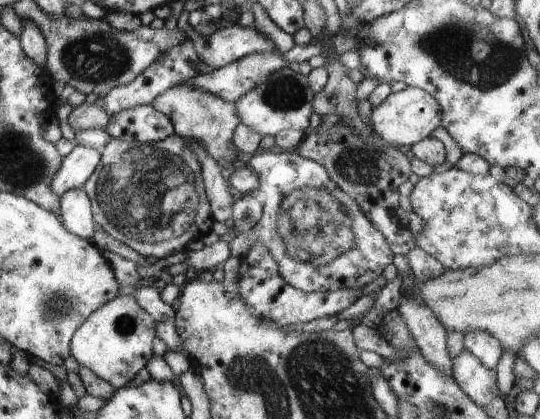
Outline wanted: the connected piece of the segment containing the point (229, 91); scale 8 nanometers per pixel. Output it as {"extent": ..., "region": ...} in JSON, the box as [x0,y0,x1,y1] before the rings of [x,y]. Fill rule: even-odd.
{"extent":[182,49,290,103],"region":[[[278,49],[255,53],[216,69],[211,74],[200,74],[182,82],[182,85],[197,89],[212,95],[217,95],[225,102],[236,103],[247,91],[258,86],[264,78],[276,70],[290,66],[284,61]]]}

